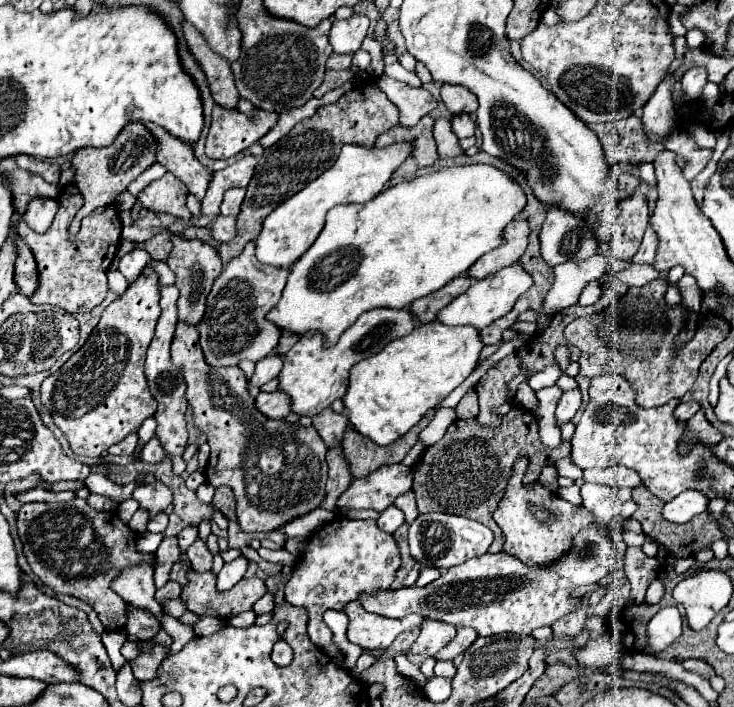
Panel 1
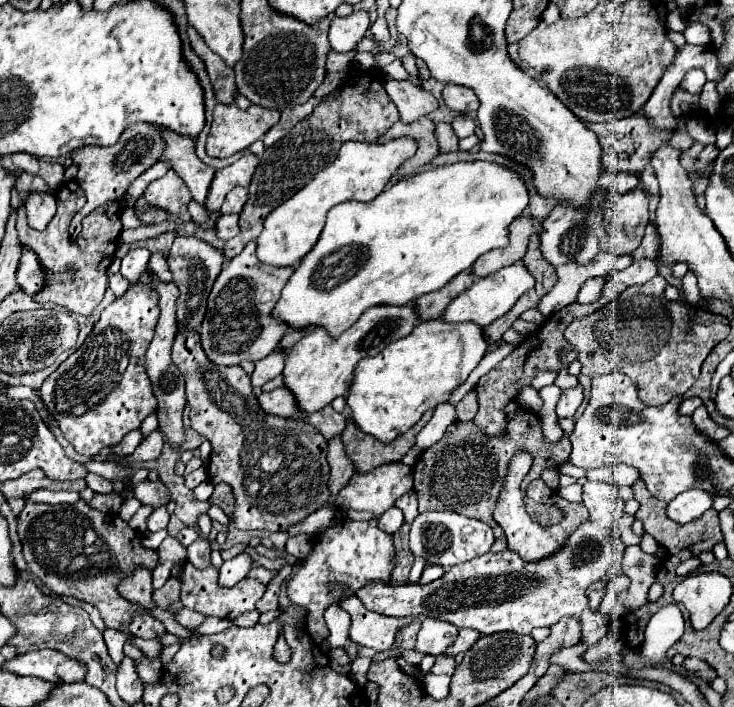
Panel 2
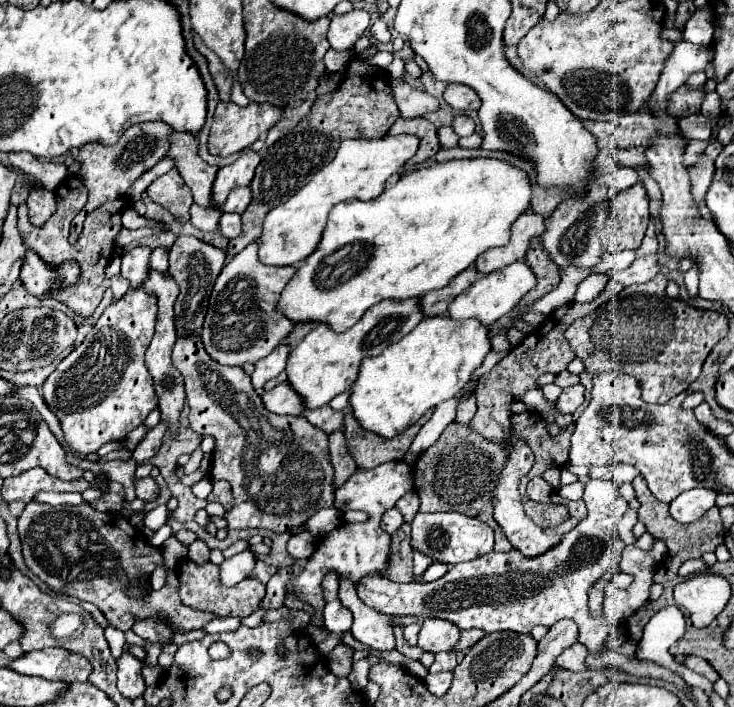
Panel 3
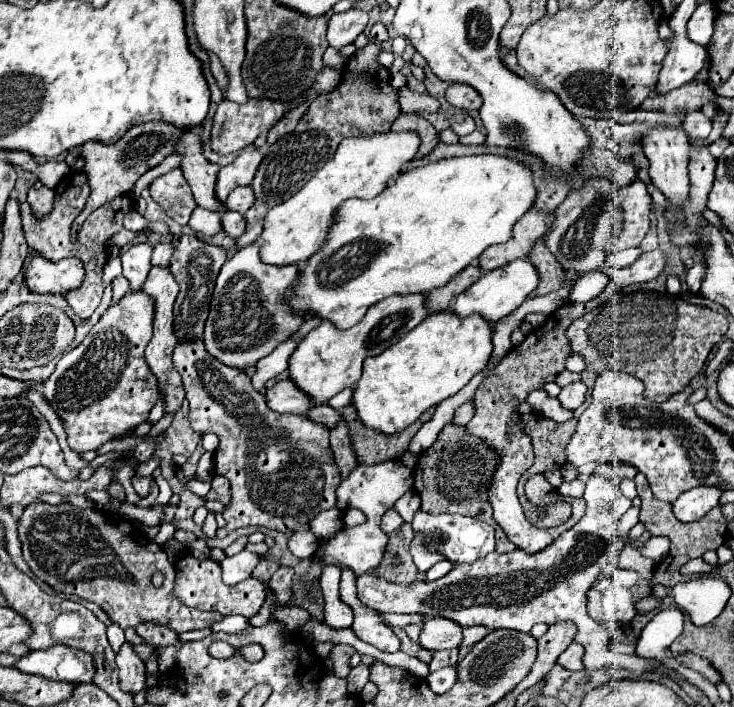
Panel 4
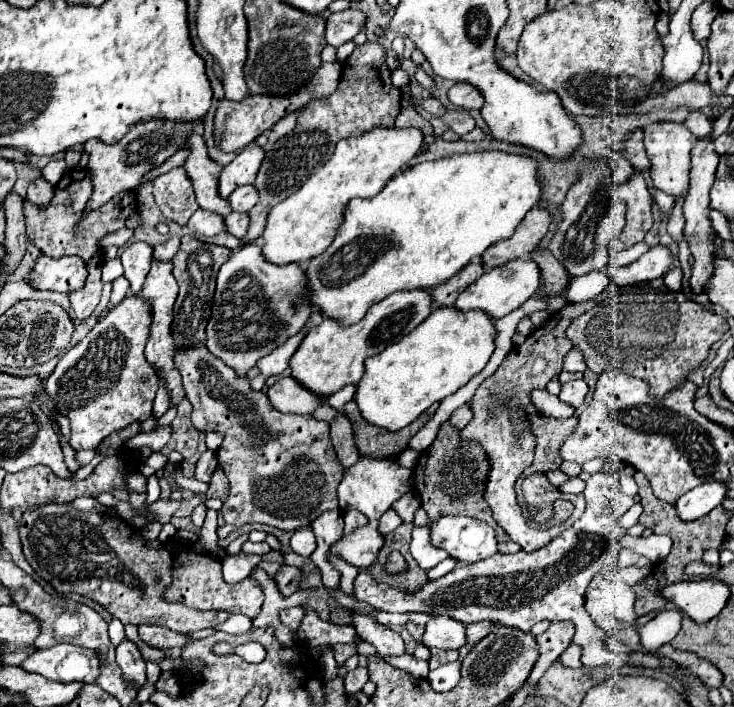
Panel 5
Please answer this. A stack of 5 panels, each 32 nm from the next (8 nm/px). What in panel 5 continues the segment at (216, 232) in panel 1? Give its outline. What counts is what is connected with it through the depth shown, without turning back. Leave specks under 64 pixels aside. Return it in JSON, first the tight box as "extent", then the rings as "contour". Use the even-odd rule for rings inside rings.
{"extent":[226,212,250,238],"contour":[[[232,212],[226,216],[226,228],[236,238],[244,238],[248,232],[248,224],[250,224],[248,220],[250,220],[250,216],[246,212]]]}

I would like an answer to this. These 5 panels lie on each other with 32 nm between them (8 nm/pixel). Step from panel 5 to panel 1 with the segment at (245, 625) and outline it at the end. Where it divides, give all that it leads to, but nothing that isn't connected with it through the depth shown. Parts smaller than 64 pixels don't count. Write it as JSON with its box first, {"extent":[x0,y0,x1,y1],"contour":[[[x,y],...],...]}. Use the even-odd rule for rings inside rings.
{"extent":[194,616,228,634],"contour":[[[200,616],[200,620],[194,624],[194,634],[214,634],[224,626],[228,626],[226,620],[218,620],[214,616]]]}

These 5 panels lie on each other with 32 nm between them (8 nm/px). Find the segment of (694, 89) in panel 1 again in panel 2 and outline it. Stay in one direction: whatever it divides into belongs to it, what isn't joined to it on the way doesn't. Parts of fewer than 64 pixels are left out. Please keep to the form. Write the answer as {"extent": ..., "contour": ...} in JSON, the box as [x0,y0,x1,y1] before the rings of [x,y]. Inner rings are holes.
{"extent":[682,70,706,94],"contour":[[[692,70],[688,74],[688,78],[684,78],[684,84],[682,88],[692,92],[692,94],[700,94],[702,92],[702,86],[706,84],[706,74],[702,70]]]}

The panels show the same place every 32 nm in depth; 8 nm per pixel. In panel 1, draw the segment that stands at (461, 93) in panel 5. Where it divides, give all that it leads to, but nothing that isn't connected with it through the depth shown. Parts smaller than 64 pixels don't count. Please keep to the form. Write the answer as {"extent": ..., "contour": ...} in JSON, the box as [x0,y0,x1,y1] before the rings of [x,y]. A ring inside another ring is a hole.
{"extent":[442,84,478,114],"contour":[[[444,84],[442,86],[442,100],[446,104],[446,108],[452,114],[470,114],[478,110],[478,98],[464,86],[454,86],[454,84]]]}

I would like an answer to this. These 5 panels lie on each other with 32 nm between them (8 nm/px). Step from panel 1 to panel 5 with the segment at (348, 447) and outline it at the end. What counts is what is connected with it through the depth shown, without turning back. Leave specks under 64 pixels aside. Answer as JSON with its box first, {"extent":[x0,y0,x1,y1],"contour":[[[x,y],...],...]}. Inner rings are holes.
{"extent":[344,400,440,458],"contour":[[[350,400],[344,406],[344,414],[350,418],[354,432],[356,432],[356,444],[358,444],[358,452],[360,454],[368,454],[368,456],[376,456],[376,458],[392,458],[396,454],[400,454],[410,438],[434,416],[434,412],[438,410],[440,402],[432,404],[432,408],[428,408],[428,412],[422,412],[418,416],[418,420],[414,420],[412,424],[408,424],[408,428],[402,428],[400,432],[388,432],[380,426],[368,424],[358,410],[356,400]]]}

